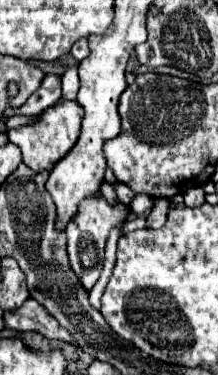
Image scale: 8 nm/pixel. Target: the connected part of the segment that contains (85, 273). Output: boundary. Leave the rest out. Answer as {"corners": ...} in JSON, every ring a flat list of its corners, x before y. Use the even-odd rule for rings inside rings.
{"corners":[[104,196,100,198,86,198,80,204,78,216,70,220,70,224,66,226,66,238,68,238,68,260,70,260,70,268,74,270,74,274,80,278,82,288,84,290,92,290,92,286,98,282,100,274,102,274,102,264,104,264,104,248,106,248,106,240,108,234,114,226,118,226,124,218,126,218,128,208,122,206,120,202,116,206,110,206]]}

